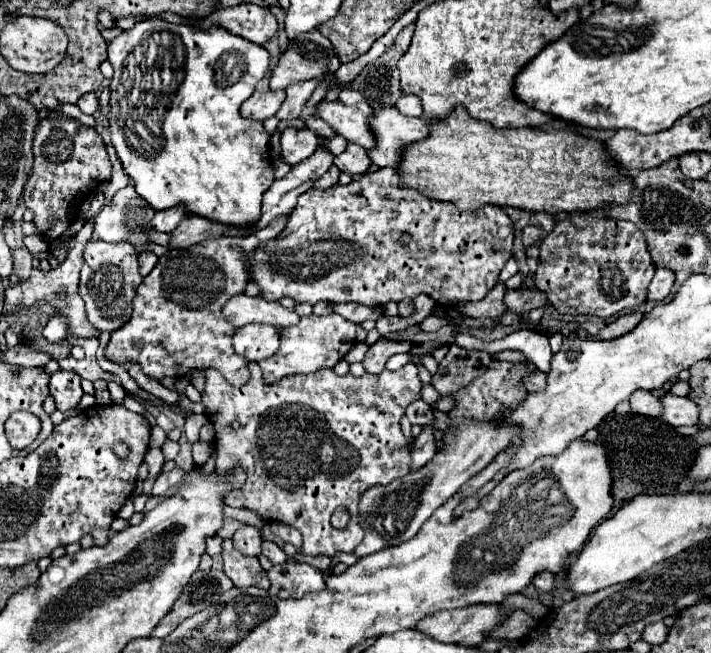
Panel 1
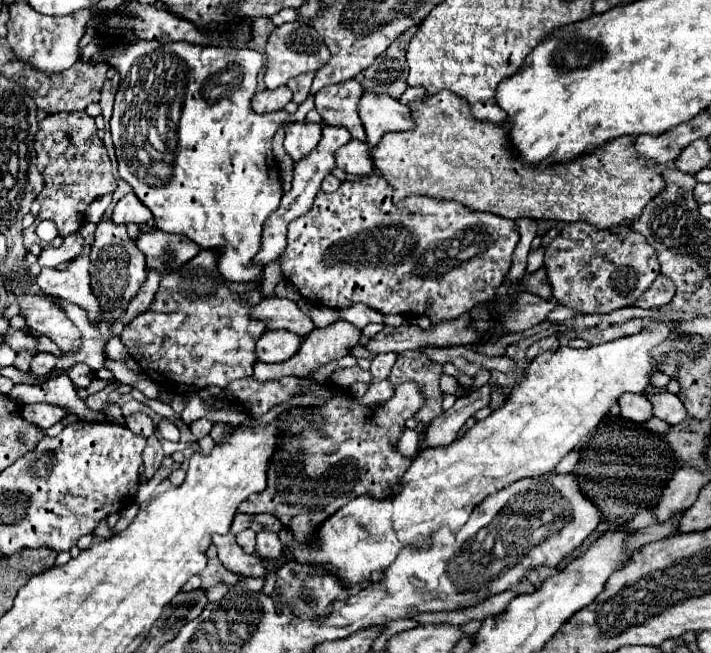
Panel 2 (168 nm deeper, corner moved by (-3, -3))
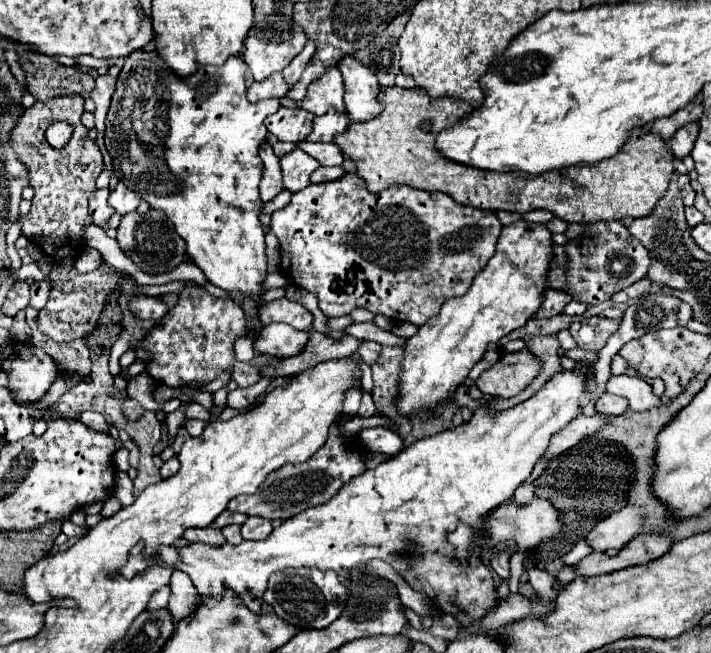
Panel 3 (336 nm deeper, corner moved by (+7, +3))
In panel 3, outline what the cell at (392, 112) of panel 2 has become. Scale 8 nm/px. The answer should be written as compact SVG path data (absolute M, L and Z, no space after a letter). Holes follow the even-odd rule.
M344 57L338 63L338 69L344 77L344 103L350 123L370 121L378 117L378 113L382 113L382 101L378 99L382 87L378 85L374 73L370 73L370 69L366 69L366 65L354 57Z

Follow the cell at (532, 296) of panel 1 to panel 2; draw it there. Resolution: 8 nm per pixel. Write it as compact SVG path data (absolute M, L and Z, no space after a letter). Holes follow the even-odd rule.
M540 267L536 273L526 275L524 277L524 287L526 287L526 291L536 293L542 299L552 299L552 289L550 289L550 283L548 283L544 267Z

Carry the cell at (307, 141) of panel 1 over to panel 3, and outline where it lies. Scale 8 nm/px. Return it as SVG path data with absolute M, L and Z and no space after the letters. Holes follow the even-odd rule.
M280 107L278 113L266 117L266 129L274 137L278 137L278 141L300 143L310 133L312 121L314 121L314 115L304 111L304 109Z

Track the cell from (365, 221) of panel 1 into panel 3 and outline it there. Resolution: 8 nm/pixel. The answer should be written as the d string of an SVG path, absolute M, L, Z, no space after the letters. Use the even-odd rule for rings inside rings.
M346 173L330 183L308 185L294 193L292 201L272 215L270 231L280 241L284 275L294 285L314 293L328 317L348 315L356 307L366 307L374 315L380 313L394 321L424 325L430 317L438 315L444 301L470 289L474 277L494 255L502 223L494 211L460 205L446 193L418 191L408 185L370 193L358 173Z

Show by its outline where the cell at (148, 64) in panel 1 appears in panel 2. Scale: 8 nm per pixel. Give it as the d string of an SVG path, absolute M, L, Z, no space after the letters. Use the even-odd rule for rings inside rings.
M144 41L144 43L122 43L114 47L104 49L104 61L110 63L120 71L122 83L118 85L116 93L116 103L114 103L114 113L110 119L110 129L112 129L112 141L116 147L116 157L120 165L120 177L132 187L136 197L152 211L156 219L156 227L168 233L182 233L202 249L212 249L218 251L218 271L226 281L232 283L250 283L258 281L262 277L262 267L254 263L254 257L260 249L260 235L262 235L262 225L266 217L278 207L282 199L282 183L280 183L280 173L272 155L272 137L276 131L288 122L302 122L305 120L307 113L315 108L314 95L308 98L298 107L294 114L287 114L284 109L258 114L252 111L250 99L256 91L256 77L258 71L262 69L262 55L254 49L240 49L240 47L202 47L202 45L190 45L190 43L156 43L156 41Z

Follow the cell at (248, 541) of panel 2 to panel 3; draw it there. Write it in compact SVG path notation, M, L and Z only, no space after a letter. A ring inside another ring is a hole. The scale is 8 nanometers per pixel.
M228 525L228 527L224 527L224 529L222 529L222 533L224 533L226 541L228 541L228 543L232 543L232 545L238 545L238 543L242 543L242 541L244 541L244 539L242 539L242 535L240 535L240 525Z

